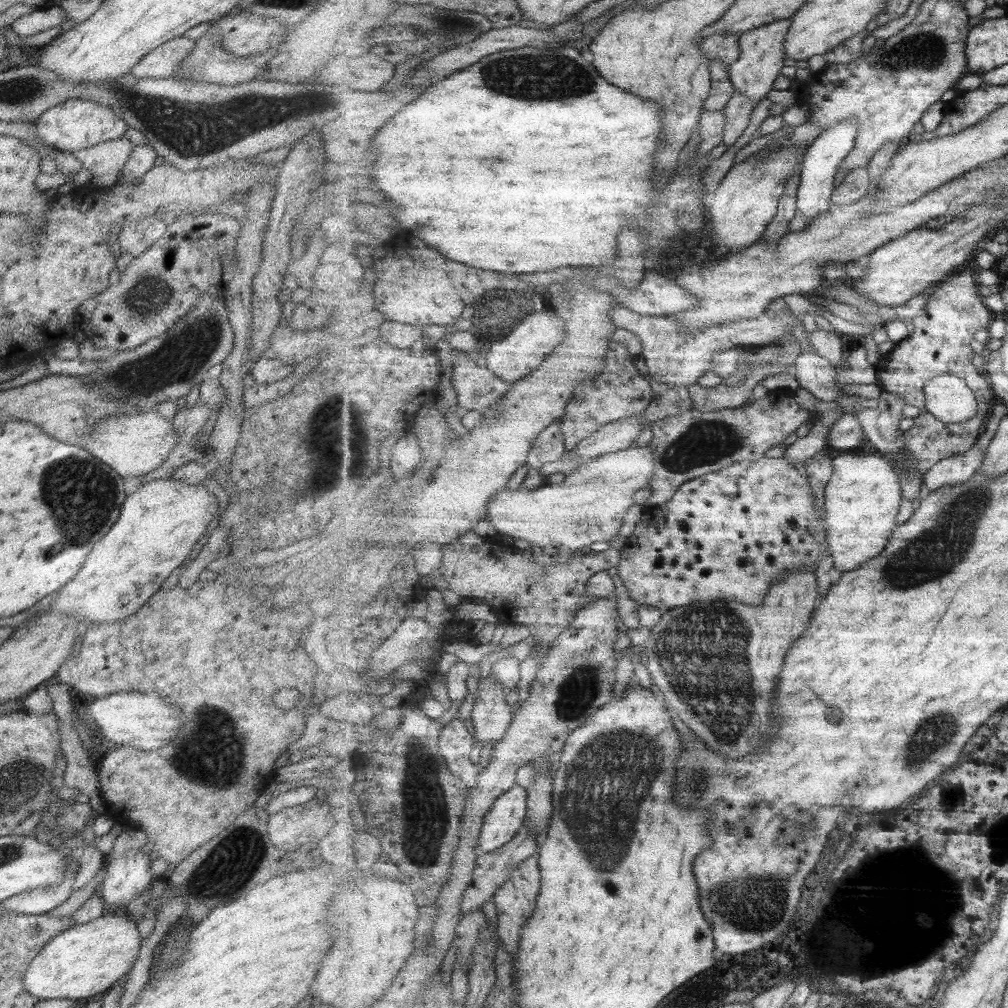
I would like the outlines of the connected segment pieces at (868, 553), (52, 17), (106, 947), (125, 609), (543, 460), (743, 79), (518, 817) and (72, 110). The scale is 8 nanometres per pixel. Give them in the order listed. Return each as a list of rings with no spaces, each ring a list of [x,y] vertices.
[[[846,452],[834,459],[835,473],[827,488],[825,508],[829,514],[827,528],[831,544],[831,555],[835,566],[842,572],[850,572],[862,568],[866,562],[877,558],[886,551],[890,539],[898,525],[898,516],[905,497],[903,474],[898,472],[896,464],[882,454],[857,455]]]
[[[60,5],[50,8],[36,8],[32,13],[27,13],[14,20],[11,24],[19,36],[30,36],[53,26],[60,26],[64,20],[70,19]]]
[[[110,912],[92,922],[71,926],[55,936],[32,959],[24,975],[25,989],[39,999],[87,1000],[112,988],[138,960],[143,938],[138,922]]]
[[[156,479],[146,484],[126,497],[120,511],[120,518],[114,528],[94,546],[88,560],[76,574],[72,582],[68,582],[60,596],[52,602],[52,612],[68,614],[76,622],[87,626],[89,624],[112,624],[122,622],[161,590],[161,585],[186,560],[192,558],[203,542],[210,522],[217,516],[216,496],[206,489],[204,482],[186,484],[172,479]]]
[[[558,419],[535,438],[528,463],[539,471],[544,468],[544,464],[562,460],[566,454],[567,438],[563,431],[563,420]]]
[[[782,19],[742,34],[743,53],[741,59],[731,65],[730,74],[732,74],[732,82],[734,82],[737,92],[748,95],[748,100],[760,102],[766,99],[772,90],[775,90],[777,81],[783,76],[782,70],[786,68],[788,56],[786,41],[793,24],[794,19]]]
[[[516,784],[498,798],[491,813],[485,818],[481,836],[481,845],[485,852],[494,852],[513,842],[517,834],[525,828],[528,814],[529,790]]]
[[[70,98],[62,104],[46,110],[36,120],[35,125],[40,138],[47,145],[60,152],[70,153],[102,142],[123,138],[130,127],[122,118],[118,118],[110,106],[102,106],[102,104],[90,102],[90,100],[80,100],[80,98]]]

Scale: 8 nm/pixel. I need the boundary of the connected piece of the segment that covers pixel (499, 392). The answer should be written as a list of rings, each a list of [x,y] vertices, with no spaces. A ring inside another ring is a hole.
[[[472,358],[470,360],[460,360],[453,368],[453,373],[452,383],[458,392],[458,402],[466,410],[483,411],[505,398],[513,389],[513,383],[503,379],[487,366],[482,367]]]

